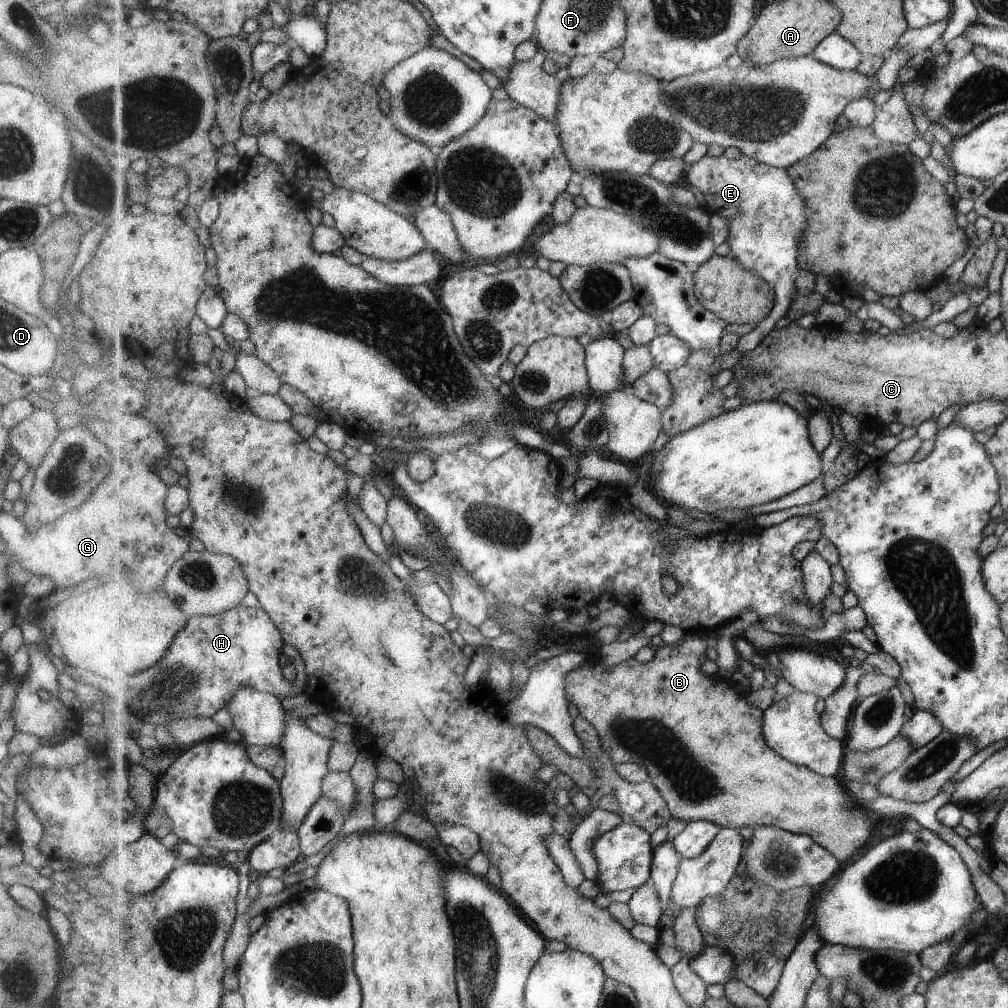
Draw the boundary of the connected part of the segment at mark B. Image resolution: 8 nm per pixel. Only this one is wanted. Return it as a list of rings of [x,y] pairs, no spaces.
[[[708,632],[684,633],[684,637],[672,646],[661,646],[656,650],[656,658],[653,662],[643,664],[638,662],[635,657],[615,668],[605,668],[605,665],[599,661],[597,664],[589,662],[579,666],[577,670],[569,672],[565,676],[565,686],[567,686],[567,694],[572,707],[576,707],[583,718],[587,718],[593,727],[596,728],[601,736],[601,744],[603,750],[612,756],[612,760],[617,764],[636,763],[643,765],[649,772],[650,781],[660,790],[663,798],[669,806],[671,815],[675,819],[681,821],[697,821],[709,820],[715,822],[722,828],[730,827],[733,829],[749,828],[755,826],[775,826],[776,828],[791,832],[792,834],[803,834],[806,837],[813,838],[826,850],[835,856],[843,865],[849,863],[853,856],[859,850],[867,850],[873,846],[876,840],[879,818],[874,816],[867,808],[864,808],[861,803],[845,788],[840,777],[825,777],[821,774],[816,774],[814,771],[808,770],[806,767],[797,765],[782,758],[781,755],[774,752],[766,742],[763,736],[763,714],[757,706],[747,702],[747,688],[734,683],[732,679],[722,677],[721,675],[707,676],[701,672],[701,666],[707,659],[707,638]]]

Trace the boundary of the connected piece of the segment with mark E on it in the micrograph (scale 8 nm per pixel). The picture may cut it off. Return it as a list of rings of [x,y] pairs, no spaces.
[[[705,156],[699,163],[693,164],[693,168],[688,168],[687,179],[691,186],[697,187],[704,195],[706,201],[706,212],[713,216],[719,214],[725,220],[729,220],[729,238],[727,243],[730,246],[730,258],[737,258],[739,264],[743,264],[743,268],[751,270],[753,274],[761,276],[767,280],[775,288],[776,304],[770,316],[765,318],[764,323],[761,323],[750,332],[740,338],[738,342],[739,350],[745,352],[752,351],[757,348],[770,332],[775,330],[775,322],[779,322],[781,318],[787,316],[791,302],[795,298],[797,282],[797,272],[802,268],[802,251],[804,235],[809,228],[809,206],[805,202],[805,198],[799,194],[794,179],[791,178],[790,172],[785,168],[777,168],[769,166],[765,163],[757,162],[755,159],[748,157],[739,157],[735,160],[729,160],[727,156]]]

